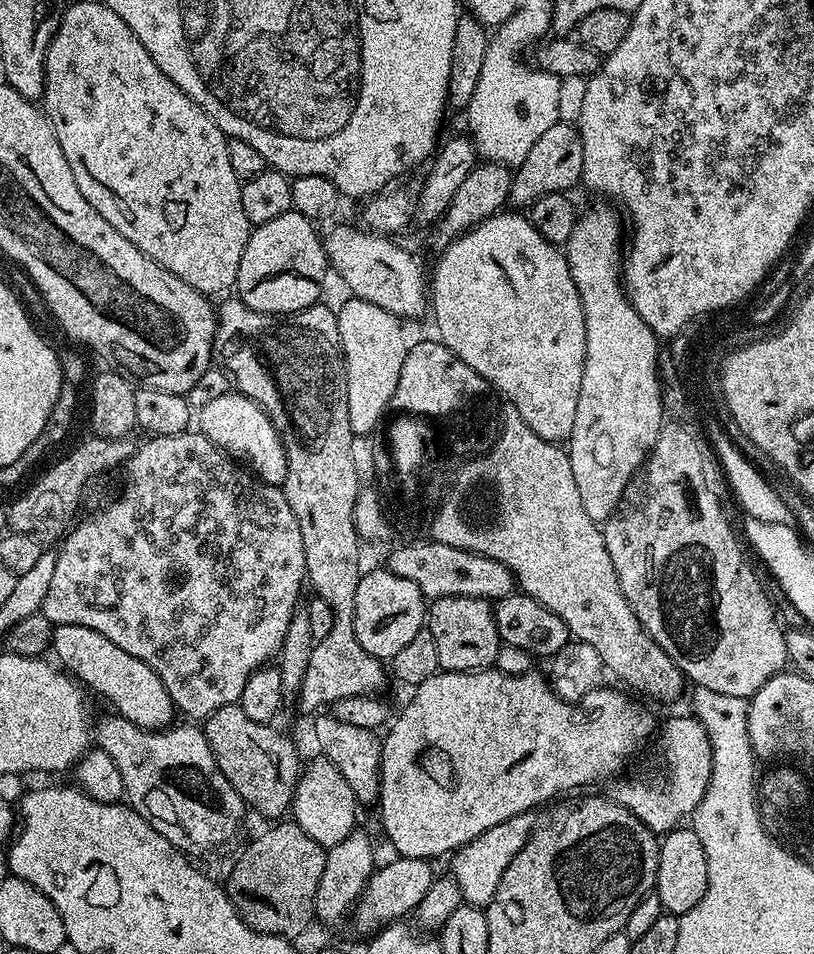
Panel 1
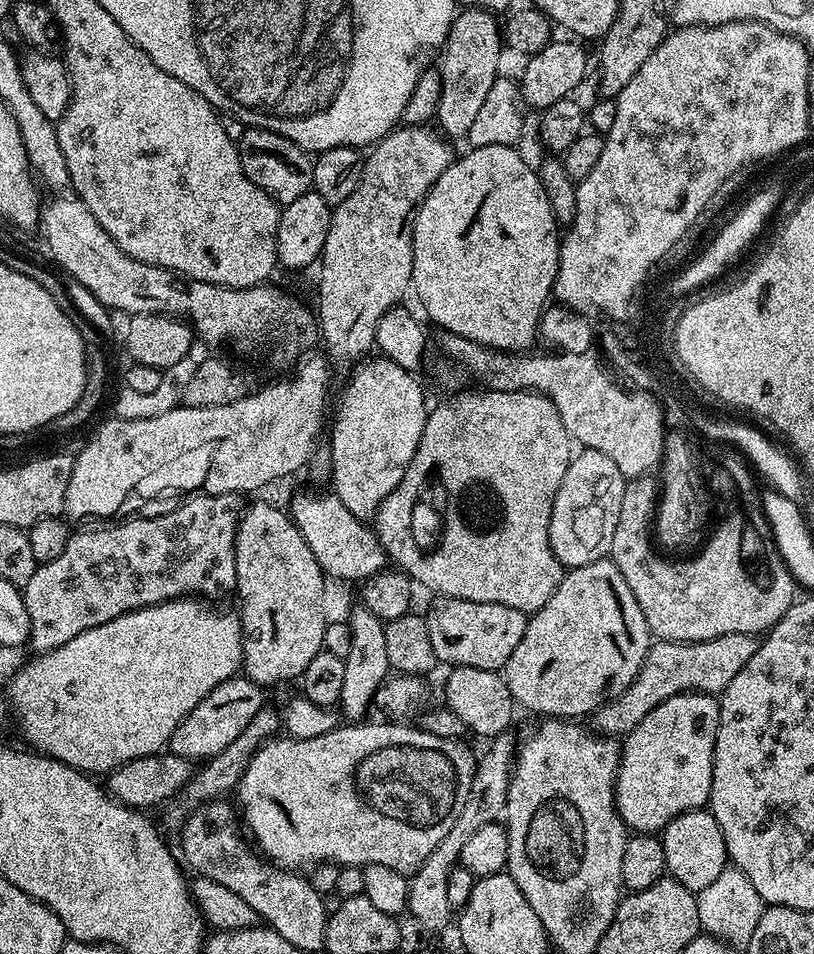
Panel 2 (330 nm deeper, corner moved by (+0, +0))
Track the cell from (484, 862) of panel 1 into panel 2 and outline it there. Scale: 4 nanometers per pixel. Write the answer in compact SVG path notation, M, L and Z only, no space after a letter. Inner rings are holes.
M683 692L662 702L627 736L620 750L620 771L616 774L616 811L636 834L656 834L683 812L695 812L708 804L712 789L712 763L716 731L720 725L720 701L715 695Z

